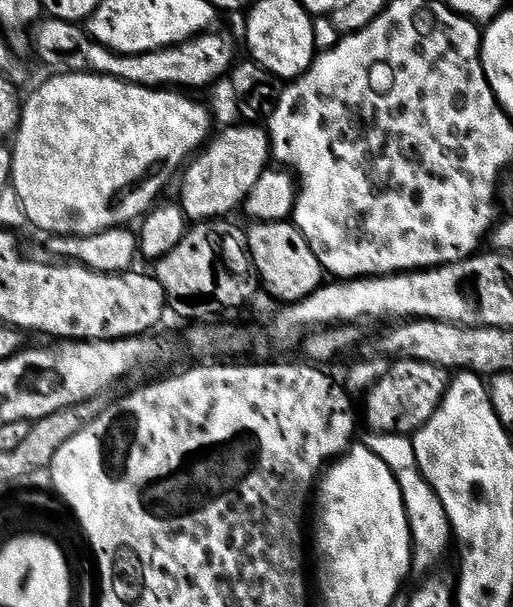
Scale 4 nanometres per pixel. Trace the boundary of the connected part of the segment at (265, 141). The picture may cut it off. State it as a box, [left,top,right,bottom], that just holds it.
[177,122,272,221]

